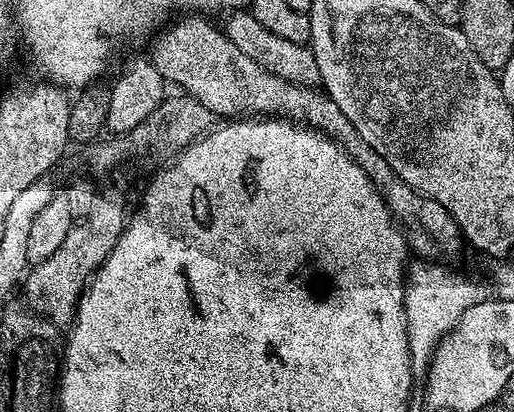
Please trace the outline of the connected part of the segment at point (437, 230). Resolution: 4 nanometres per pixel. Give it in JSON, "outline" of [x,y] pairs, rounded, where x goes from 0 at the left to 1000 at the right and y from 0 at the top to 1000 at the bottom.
{"outline":[[[354,39],[348,44],[354,46],[348,53],[335,56],[315,85],[309,80],[290,104],[290,109],[294,107],[292,124],[288,124],[292,153],[309,170],[317,192],[329,194],[333,201],[339,197],[346,206],[342,211],[348,221],[370,228],[389,252],[397,252],[416,282],[440,277],[432,282],[531,282],[554,286],[589,306],[601,306],[605,316],[632,325],[648,345],[656,345],[687,393],[700,398],[700,408],[708,408],[708,417],[720,430],[724,447],[743,468],[743,483],[749,485],[751,502],[759,507],[767,536],[782,551],[790,570],[796,604],[804,614],[807,607],[813,614],[807,619],[815,629],[875,631],[875,624],[897,597],[903,597],[899,561],[891,556],[891,546],[885,544],[883,529],[872,512],[848,485],[827,481],[815,461],[804,461],[800,451],[786,447],[786,437],[778,437],[770,427],[770,417],[755,398],[755,388],[747,388],[747,379],[739,379],[739,369],[732,369],[704,337],[700,320],[685,301],[685,291],[677,291],[677,282],[669,282],[669,272],[661,272],[654,243],[646,243],[646,233],[636,228],[632,218],[609,209],[568,204],[560,194],[521,175],[521,165],[506,165],[506,155],[498,155],[498,146],[490,146],[490,136],[475,136],[475,126],[467,126],[467,117],[459,117],[459,107],[451,107],[451,97],[444,97],[438,70],[424,66],[422,73],[412,56],[399,53],[393,46],[399,41]]]}

